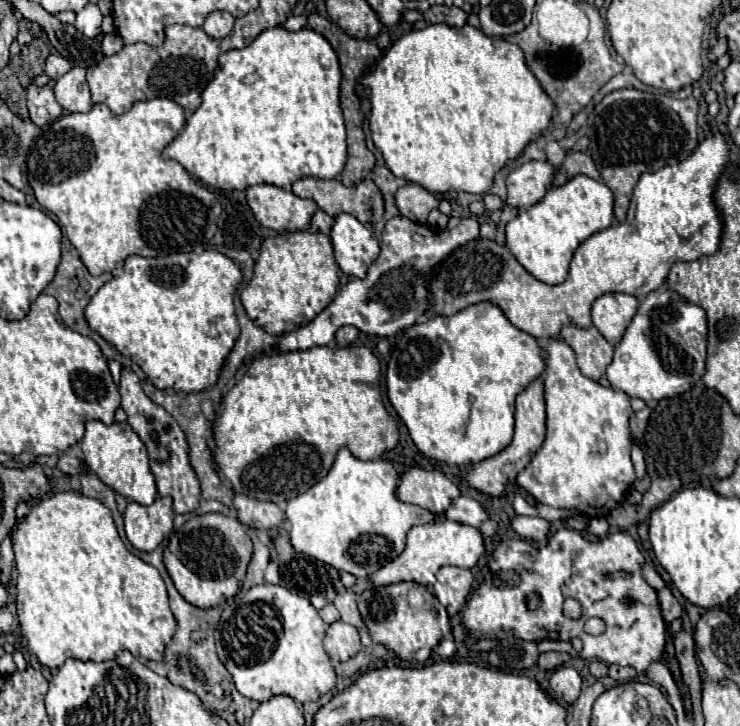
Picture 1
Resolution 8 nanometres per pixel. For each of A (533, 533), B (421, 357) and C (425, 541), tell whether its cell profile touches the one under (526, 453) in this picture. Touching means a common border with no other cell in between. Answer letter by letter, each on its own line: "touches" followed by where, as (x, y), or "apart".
A: apart
B: touches (514, 425)
C: apart

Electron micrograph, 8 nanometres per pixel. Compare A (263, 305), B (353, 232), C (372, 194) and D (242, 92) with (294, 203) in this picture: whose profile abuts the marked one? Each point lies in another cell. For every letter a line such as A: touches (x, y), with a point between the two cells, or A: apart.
A: touches (291, 231)
B: apart
C: touches (314, 201)
D: touches (269, 183)

